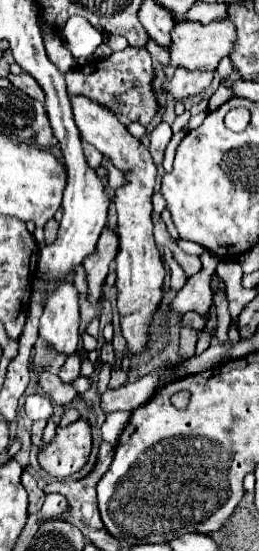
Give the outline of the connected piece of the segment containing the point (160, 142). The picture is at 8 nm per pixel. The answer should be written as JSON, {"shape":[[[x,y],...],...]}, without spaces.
{"shape":[[[158,123],[154,127],[154,131],[150,133],[150,153],[152,153],[156,165],[162,165],[164,149],[170,143],[170,139],[172,139],[172,129],[168,123]]]}

